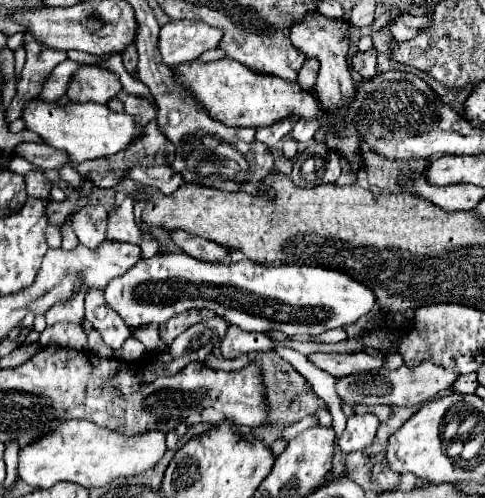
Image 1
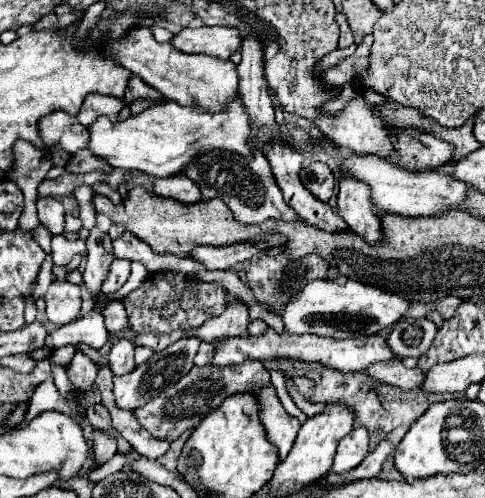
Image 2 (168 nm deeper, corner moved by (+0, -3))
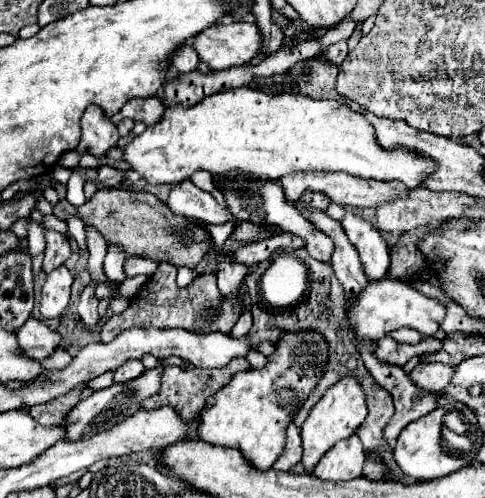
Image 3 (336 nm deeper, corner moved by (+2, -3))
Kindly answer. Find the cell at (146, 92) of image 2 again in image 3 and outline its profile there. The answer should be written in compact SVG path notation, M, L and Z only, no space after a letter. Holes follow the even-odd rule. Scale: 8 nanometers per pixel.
M153 96L153 98L133 98L111 120L117 124L123 118L131 118L131 120L139 120L143 124L157 124L157 120L161 120L161 112L165 112L165 104L161 104L161 100L157 96Z

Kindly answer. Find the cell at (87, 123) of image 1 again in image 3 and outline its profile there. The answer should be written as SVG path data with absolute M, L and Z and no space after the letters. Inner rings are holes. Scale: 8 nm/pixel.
M247 86L207 96L191 108L169 106L159 124L149 126L141 136L131 140L123 150L123 160L133 166L149 184L179 184L197 170L209 170L213 174L227 170L245 170L255 174L267 174L271 180L293 172L347 172L359 178L373 180L399 180L409 190L419 188L437 168L423 152L409 148L381 148L369 120L351 106L335 100L313 100L303 94L269 96L263 90Z

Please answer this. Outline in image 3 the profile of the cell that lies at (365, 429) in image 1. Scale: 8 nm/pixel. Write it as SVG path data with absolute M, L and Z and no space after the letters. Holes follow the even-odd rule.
M357 434L337 442L333 448L325 452L325 456L319 460L315 470L311 472L315 478L327 480L327 482L345 482L361 476L365 460L365 450Z

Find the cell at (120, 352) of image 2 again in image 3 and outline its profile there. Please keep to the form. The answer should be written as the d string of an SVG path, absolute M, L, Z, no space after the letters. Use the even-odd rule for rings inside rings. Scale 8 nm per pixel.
M129 360L127 364L123 364L123 366L117 368L117 372L115 372L115 382L121 384L121 382L135 380L137 376L141 376L141 372L145 372L145 366L143 366L139 360Z

